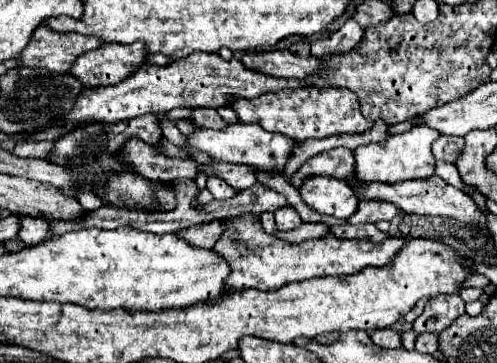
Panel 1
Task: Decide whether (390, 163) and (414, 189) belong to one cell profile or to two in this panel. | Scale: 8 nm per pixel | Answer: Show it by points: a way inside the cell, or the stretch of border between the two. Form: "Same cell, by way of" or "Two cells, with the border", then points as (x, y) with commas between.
Two cells, with the border (356, 177), (363, 182), (382, 182), (394, 184), (399, 182), (406, 182), (409, 180), (430, 178), (432, 175), (434, 175)

